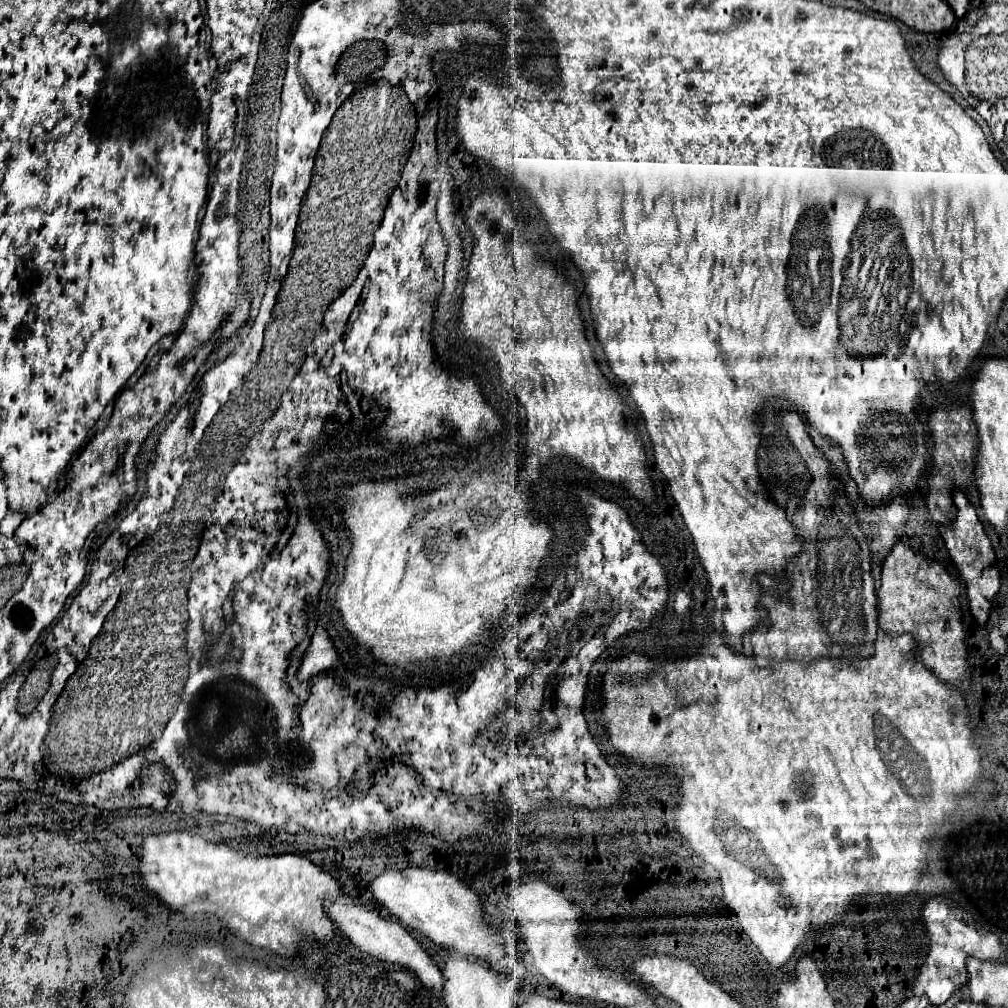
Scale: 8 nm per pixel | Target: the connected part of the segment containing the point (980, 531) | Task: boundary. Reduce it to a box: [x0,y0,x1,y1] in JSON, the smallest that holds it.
[937,489,999,625]

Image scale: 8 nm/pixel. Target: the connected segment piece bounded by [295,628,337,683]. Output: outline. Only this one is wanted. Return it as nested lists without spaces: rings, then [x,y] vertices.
[[[319,628],[313,633],[307,651],[299,659],[295,675],[303,683],[303,681],[309,681],[313,675],[331,671],[335,667],[335,663],[337,663],[337,653],[335,653],[324,628]]]

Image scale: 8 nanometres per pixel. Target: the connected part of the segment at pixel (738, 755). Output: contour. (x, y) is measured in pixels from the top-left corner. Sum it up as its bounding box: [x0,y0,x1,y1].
[599,539,981,967]

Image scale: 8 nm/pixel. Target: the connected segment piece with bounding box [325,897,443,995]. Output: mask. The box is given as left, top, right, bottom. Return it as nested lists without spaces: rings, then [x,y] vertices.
[[[339,897],[337,899],[325,899],[325,913],[337,925],[337,929],[341,929],[351,939],[351,943],[357,945],[361,951],[365,951],[365,953],[369,953],[369,955],[373,955],[381,961],[389,961],[389,963],[409,967],[411,971],[417,973],[417,977],[421,979],[421,983],[425,987],[433,989],[439,995],[441,985],[443,985],[441,971],[437,969],[433,959],[423,951],[423,947],[407,933],[407,929],[401,923],[383,919],[379,913],[369,911],[363,905],[347,905]]]

